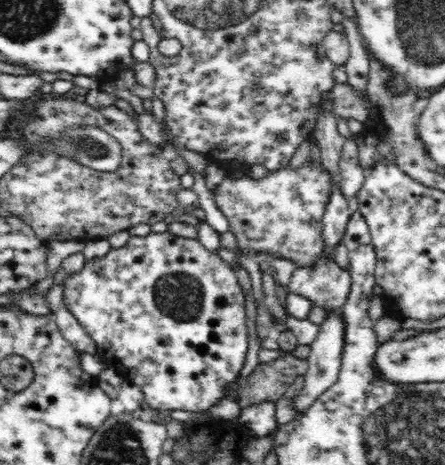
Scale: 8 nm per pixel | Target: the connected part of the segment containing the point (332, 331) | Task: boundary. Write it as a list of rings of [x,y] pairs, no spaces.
[[[327,310],[327,312],[328,314],[325,316],[325,319],[319,324],[317,337],[312,344],[309,344],[310,354],[306,359],[308,361],[308,370],[304,374],[304,385],[299,393],[292,399],[294,409],[296,409],[298,416],[310,407],[315,400],[318,400],[318,398],[328,390],[328,387],[331,387],[337,381],[341,369],[346,325],[344,325],[344,319],[342,319],[339,310]]]

